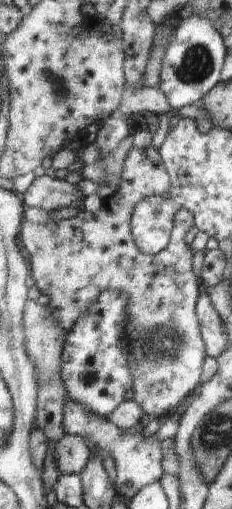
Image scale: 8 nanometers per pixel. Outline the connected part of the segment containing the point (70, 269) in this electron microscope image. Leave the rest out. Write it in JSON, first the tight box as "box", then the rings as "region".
{"box":[21,146,207,419],"region":[[[152,146],[133,149],[125,164],[123,183],[114,196],[104,201],[104,208],[99,213],[90,212],[83,207],[76,217],[58,223],[52,221],[47,224],[34,224],[25,219],[21,239],[32,256],[32,275],[37,283],[36,287],[49,296],[48,307],[53,309],[62,329],[72,331],[96,297],[110,287],[126,290],[132,295],[132,333],[129,335],[134,339],[134,349],[131,349],[129,358],[135,373],[134,399],[145,413],[162,419],[169,413],[178,413],[178,407],[190,395],[199,396],[206,363],[207,344],[198,319],[198,301],[202,293],[198,273],[194,273],[194,251],[186,243],[186,235],[196,225],[195,216],[187,208],[176,211],[176,217],[171,223],[173,228],[165,236],[168,248],[157,255],[146,254],[135,239],[135,212],[146,199],[168,196],[173,189],[173,180],[162,155]]]}

